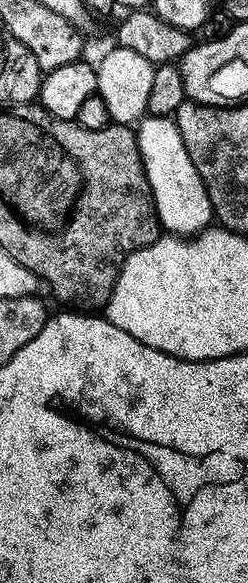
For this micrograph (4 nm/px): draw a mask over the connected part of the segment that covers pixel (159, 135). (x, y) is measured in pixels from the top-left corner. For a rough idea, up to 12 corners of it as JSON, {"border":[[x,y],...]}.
{"border":[[176,122],[136,132],[162,228],[192,237],[213,206]]}

